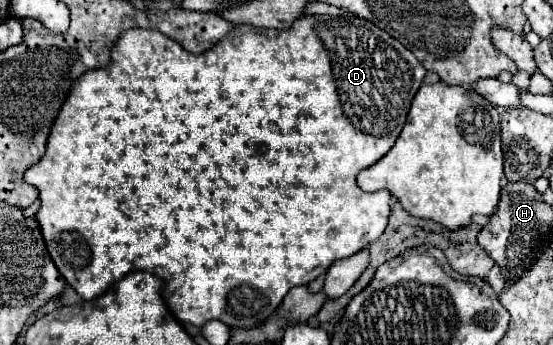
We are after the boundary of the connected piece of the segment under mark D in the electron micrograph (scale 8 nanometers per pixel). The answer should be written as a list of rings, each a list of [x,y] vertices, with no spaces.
[[[304,16],[290,30],[254,28],[250,24],[234,26],[214,48],[204,54],[190,54],[174,40],[158,30],[126,30],[110,50],[110,64],[100,70],[82,74],[70,88],[48,136],[46,154],[24,174],[24,180],[38,188],[40,210],[36,222],[42,230],[46,250],[62,274],[62,278],[84,298],[102,296],[118,278],[132,270],[144,270],[160,278],[164,284],[164,300],[170,312],[194,326],[204,326],[208,320],[220,320],[230,328],[254,328],[270,316],[290,288],[310,284],[326,272],[336,260],[348,258],[382,236],[390,214],[390,192],[378,190],[368,194],[356,186],[356,176],[362,168],[378,162],[396,142],[406,122],[408,108],[426,76],[424,66],[388,32],[372,22],[350,16]]]

